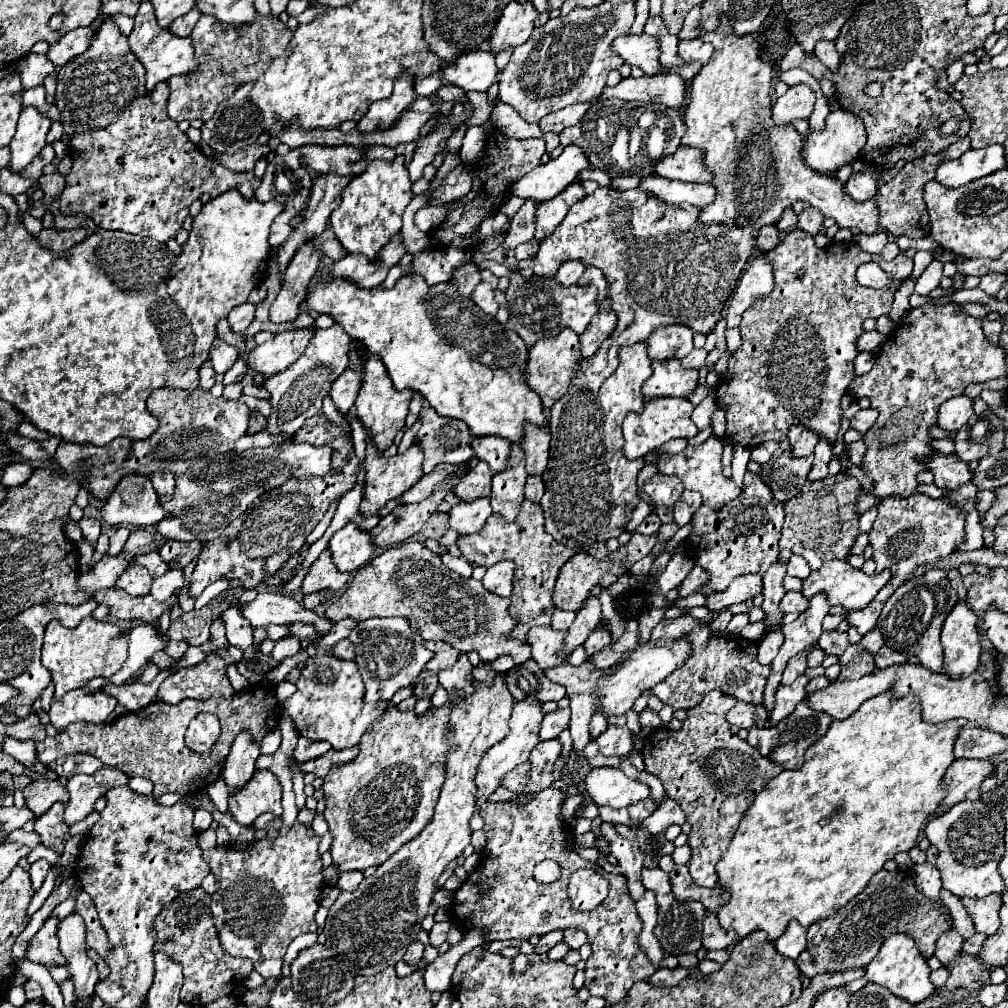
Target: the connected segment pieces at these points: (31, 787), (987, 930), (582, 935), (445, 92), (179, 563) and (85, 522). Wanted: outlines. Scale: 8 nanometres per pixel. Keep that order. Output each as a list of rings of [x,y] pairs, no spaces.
[[[38,778],[38,780],[32,780],[24,788],[24,800],[26,800],[26,806],[36,816],[42,816],[54,802],[66,804],[68,802],[68,790],[58,780]]]
[[[990,894],[986,898],[960,898],[962,906],[974,920],[976,932],[982,932],[986,936],[996,934],[1000,926],[1000,906],[1002,906],[1002,896],[1000,894]]]
[[[570,928],[570,930],[564,932],[564,942],[566,942],[572,950],[578,950],[582,944],[588,942],[588,938],[586,938],[586,932],[584,932],[584,930]]]
[[[442,86],[442,88],[438,88],[436,96],[440,100],[444,100],[444,102],[466,102],[468,100],[466,92],[464,90],[458,90],[454,86]]]
[[[194,540],[194,542],[166,542],[160,548],[160,556],[168,564],[170,570],[182,570],[192,560],[198,558],[200,550],[202,550],[200,540]]]
[[[82,518],[80,522],[80,528],[82,528],[82,534],[84,534],[84,540],[88,544],[96,544],[100,532],[102,532],[102,526],[100,526],[100,520],[96,518]]]

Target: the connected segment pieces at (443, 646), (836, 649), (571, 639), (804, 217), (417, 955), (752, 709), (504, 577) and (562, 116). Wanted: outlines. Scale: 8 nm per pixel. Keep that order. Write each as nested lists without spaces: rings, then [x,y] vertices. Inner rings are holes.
[[[424,642],[424,646],[434,654],[434,658],[426,666],[426,670],[430,672],[438,672],[458,660],[458,650],[452,650],[446,642]]]
[[[836,630],[832,632],[824,632],[818,640],[818,646],[826,652],[826,654],[834,654],[834,656],[842,656],[842,652],[848,648],[848,634],[840,634]]]
[[[594,596],[586,600],[586,606],[576,614],[576,620],[568,628],[566,656],[570,656],[576,646],[582,646],[586,642],[586,638],[590,636],[590,632],[596,628],[598,622],[600,622],[600,600]]]
[[[806,208],[802,214],[798,214],[798,224],[796,224],[796,226],[798,226],[800,230],[816,236],[816,234],[820,232],[822,224],[824,224],[824,216],[820,214],[820,210]]]
[[[414,942],[408,950],[406,950],[406,954],[404,954],[404,962],[406,964],[410,964],[410,966],[414,966],[414,964],[418,964],[418,960],[422,958],[422,952],[424,952],[424,946],[420,944],[420,942]]]
[[[738,702],[726,714],[726,718],[732,726],[740,726],[744,730],[750,730],[752,726],[758,726],[760,722],[762,722],[762,726],[766,726],[766,722],[768,722],[764,706],[754,706],[754,704],[744,704],[744,702]]]
[[[502,560],[488,568],[486,576],[482,578],[482,584],[486,590],[506,598],[512,594],[512,578],[514,578],[514,562]]]
[[[590,102],[586,104],[572,104],[572,106],[566,106],[558,112],[552,112],[548,116],[544,116],[540,120],[540,128],[542,132],[554,132],[554,134],[560,134],[564,128],[568,126],[574,126],[582,116],[584,112],[590,108]]]

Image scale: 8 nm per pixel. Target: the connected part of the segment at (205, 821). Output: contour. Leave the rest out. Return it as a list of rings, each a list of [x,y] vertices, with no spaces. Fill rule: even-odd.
[[[196,810],[196,816],[194,816],[194,828],[198,832],[204,832],[210,828],[210,822],[212,822],[212,814],[206,812],[206,810]]]

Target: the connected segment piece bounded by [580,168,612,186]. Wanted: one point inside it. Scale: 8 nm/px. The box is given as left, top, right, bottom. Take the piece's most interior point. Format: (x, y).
(600, 176)

